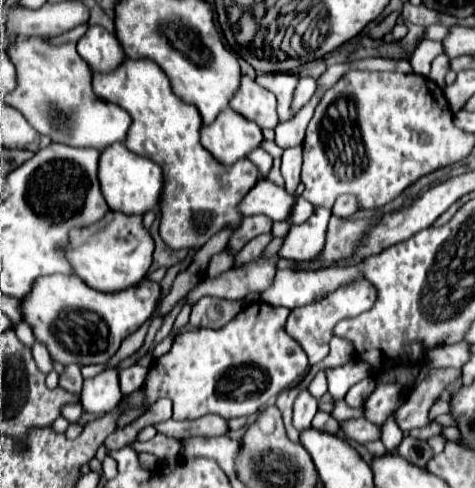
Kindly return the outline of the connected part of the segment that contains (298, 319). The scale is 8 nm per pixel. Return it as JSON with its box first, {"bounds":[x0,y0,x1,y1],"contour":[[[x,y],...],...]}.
{"bounds":[286,278,376,364],"contour":[[[356,278],[356,282],[340,286],[340,290],[334,290],[322,302],[306,304],[302,308],[294,308],[288,316],[286,332],[294,340],[300,342],[300,346],[308,354],[310,364],[318,364],[328,354],[328,342],[332,338],[334,324],[344,320],[344,318],[352,318],[352,316],[358,316],[358,314],[370,310],[374,306],[374,302],[376,302],[376,288],[372,286],[372,282],[364,282],[364,278]]]}

